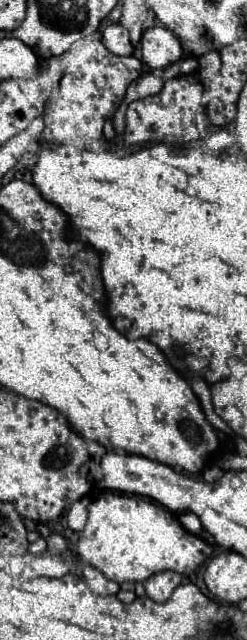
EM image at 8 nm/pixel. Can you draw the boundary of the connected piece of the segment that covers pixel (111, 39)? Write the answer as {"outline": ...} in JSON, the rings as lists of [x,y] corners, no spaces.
{"outline":[[[109,24],[103,28],[103,44],[109,52],[117,56],[129,56],[131,54],[131,42],[127,36],[127,28],[121,24]]]}

